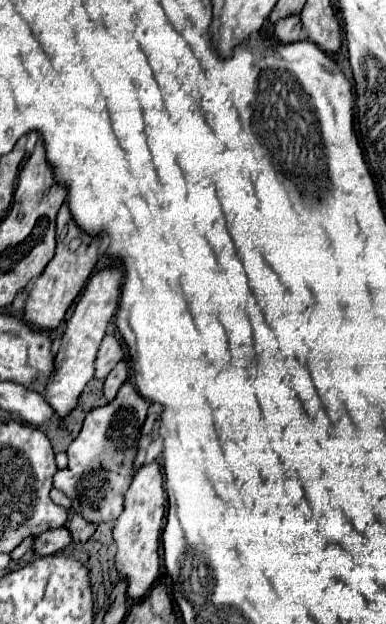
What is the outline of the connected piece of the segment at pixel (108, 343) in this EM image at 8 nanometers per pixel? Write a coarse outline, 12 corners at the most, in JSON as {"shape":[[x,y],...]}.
{"shape":[[114,333],[106,335],[96,355],[96,379],[124,359],[124,349]]}

